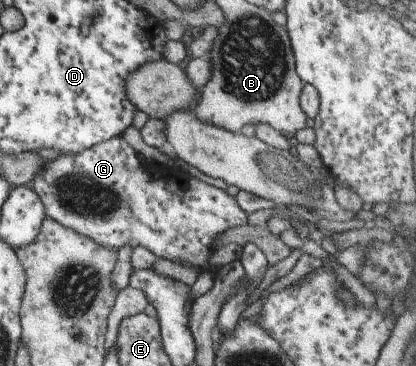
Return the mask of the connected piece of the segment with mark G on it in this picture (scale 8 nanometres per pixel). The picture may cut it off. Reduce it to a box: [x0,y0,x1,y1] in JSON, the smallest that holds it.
[31,136,248,274]

